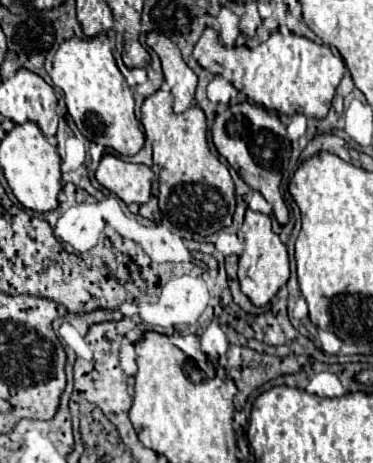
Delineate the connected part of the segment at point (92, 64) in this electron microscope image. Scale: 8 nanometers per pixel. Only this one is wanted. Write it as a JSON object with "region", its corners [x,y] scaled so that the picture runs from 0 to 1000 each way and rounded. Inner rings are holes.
{"region":[[[265,71],[249,84],[196,80],[174,89],[142,123],[131,166],[142,171],[147,188],[169,192],[185,248],[239,305],[298,317],[324,335],[362,335],[324,337],[332,348],[408,359],[408,313],[389,307],[386,279],[373,259],[386,214],[424,192],[410,192],[386,147],[349,149],[335,143],[322,114],[308,108],[308,93],[282,71]],[[346,188],[362,199],[362,244],[357,201]]]}

